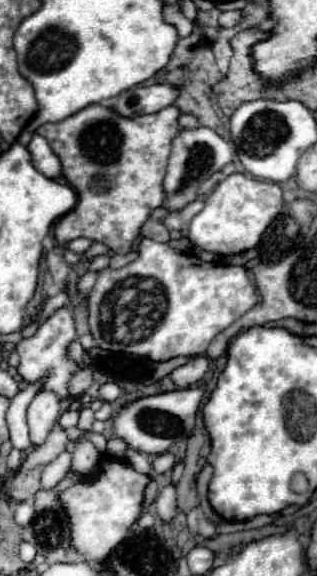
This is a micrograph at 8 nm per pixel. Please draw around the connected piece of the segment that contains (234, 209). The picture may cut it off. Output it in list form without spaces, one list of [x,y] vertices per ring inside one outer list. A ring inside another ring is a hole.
[[[232,173],[216,185],[216,189],[206,197],[204,203],[204,209],[190,221],[188,239],[198,249],[216,253],[220,257],[230,257],[258,245],[266,227],[282,211],[284,199],[278,183],[258,181],[242,173]]]

